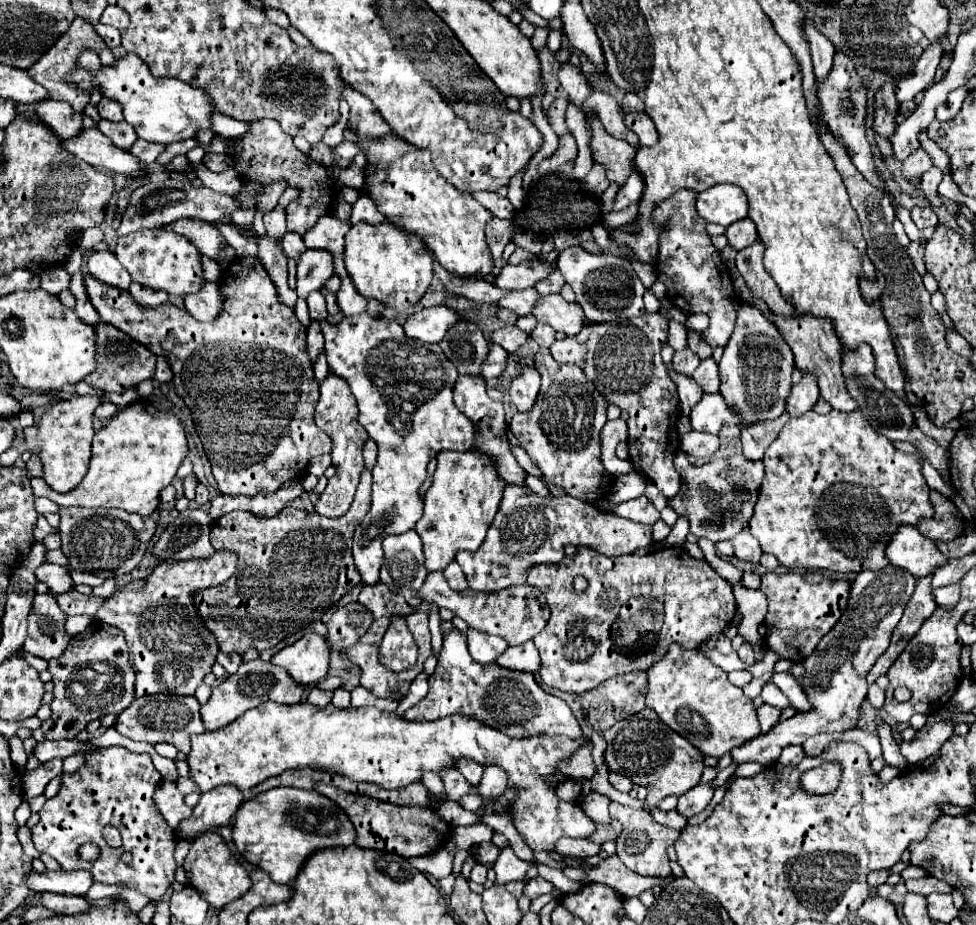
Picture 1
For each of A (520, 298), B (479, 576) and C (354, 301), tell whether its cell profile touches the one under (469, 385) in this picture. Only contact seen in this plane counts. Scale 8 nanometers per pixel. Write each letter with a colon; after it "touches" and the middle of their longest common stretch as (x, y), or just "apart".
A: apart
B: touches (516, 485)
C: apart

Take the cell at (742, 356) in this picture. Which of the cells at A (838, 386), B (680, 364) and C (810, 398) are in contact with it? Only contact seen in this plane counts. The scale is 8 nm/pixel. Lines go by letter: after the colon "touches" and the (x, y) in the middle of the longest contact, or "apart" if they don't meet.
A: touches (786, 343)
B: apart
C: touches (787, 396)

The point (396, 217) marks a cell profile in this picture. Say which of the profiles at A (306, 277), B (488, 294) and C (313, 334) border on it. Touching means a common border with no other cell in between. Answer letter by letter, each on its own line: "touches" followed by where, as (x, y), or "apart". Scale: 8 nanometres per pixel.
A: apart
B: touches (448, 270)
C: apart

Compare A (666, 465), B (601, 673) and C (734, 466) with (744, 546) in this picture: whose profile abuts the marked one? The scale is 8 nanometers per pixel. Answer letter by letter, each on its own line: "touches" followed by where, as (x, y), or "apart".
A: apart
B: apart
C: touches (738, 533)

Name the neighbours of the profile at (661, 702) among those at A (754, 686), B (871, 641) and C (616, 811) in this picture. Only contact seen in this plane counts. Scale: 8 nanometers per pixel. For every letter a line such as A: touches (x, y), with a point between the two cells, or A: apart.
A: touches (746, 695)
B: touches (745, 741)
C: apart

